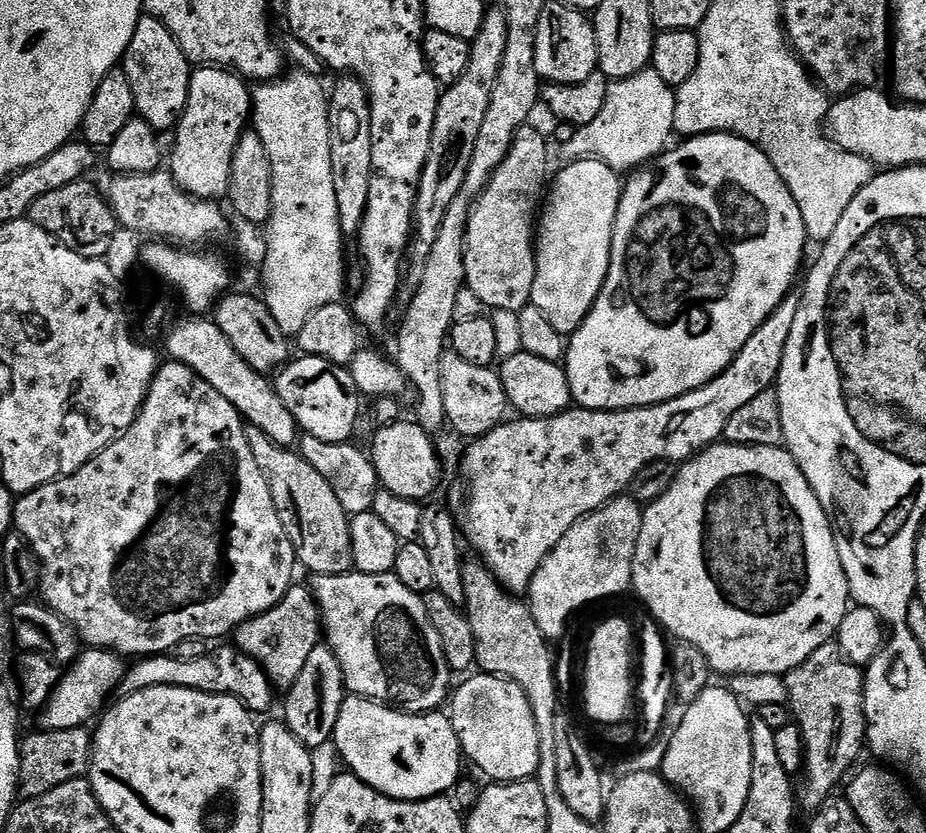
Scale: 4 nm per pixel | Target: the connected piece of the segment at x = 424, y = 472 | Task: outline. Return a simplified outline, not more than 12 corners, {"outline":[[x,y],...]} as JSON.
{"outline":[[415,422],[375,429],[381,485],[427,501],[440,484],[433,437]]}

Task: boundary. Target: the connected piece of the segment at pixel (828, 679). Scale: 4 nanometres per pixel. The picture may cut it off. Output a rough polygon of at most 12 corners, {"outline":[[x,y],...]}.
{"outline":[[829,642],[787,673],[815,810],[865,751],[864,672]]}

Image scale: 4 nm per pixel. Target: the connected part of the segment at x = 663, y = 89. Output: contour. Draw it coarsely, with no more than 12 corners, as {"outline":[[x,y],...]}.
{"outline":[[651,70],[611,81],[562,146],[618,173],[674,136],[674,89]]}

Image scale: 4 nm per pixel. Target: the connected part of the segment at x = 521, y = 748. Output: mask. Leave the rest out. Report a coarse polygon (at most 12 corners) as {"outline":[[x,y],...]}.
{"outline":[[503,676],[450,696],[461,753],[489,781],[533,779],[534,714]]}

